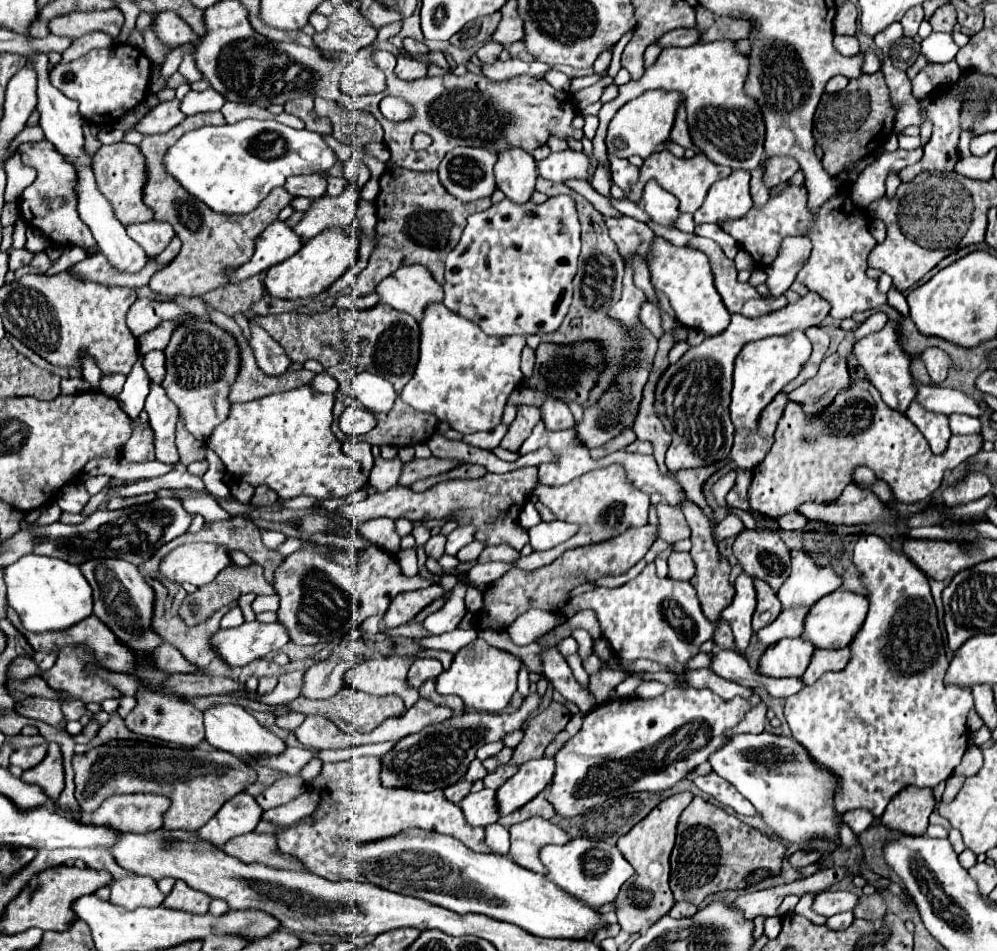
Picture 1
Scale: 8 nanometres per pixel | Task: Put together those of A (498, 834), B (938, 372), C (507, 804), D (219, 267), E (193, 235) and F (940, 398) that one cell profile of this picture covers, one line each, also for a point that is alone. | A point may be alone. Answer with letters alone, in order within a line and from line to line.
A
B
C
D E
F

